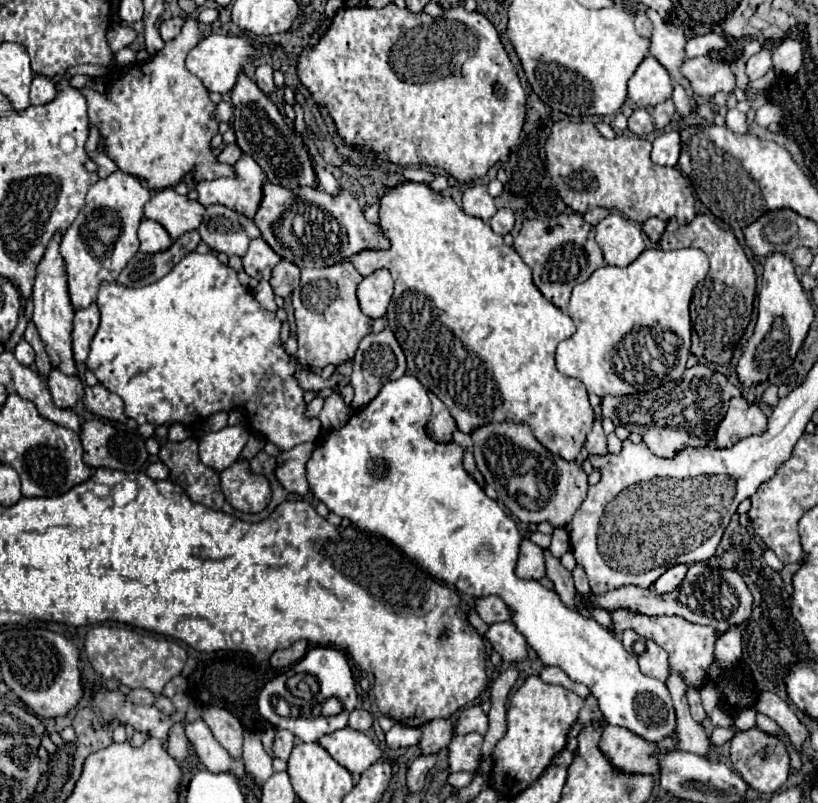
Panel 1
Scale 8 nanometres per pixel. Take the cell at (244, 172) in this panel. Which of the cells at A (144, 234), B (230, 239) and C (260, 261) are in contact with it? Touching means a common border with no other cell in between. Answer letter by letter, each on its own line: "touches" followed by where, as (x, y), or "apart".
A: apart
B: touches (231, 209)
C: apart

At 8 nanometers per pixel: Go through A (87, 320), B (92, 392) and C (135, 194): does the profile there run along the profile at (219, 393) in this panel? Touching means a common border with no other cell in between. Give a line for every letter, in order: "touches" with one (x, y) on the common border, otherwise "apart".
A: touches (94, 335)
B: touches (117, 395)
C: touches (99, 288)

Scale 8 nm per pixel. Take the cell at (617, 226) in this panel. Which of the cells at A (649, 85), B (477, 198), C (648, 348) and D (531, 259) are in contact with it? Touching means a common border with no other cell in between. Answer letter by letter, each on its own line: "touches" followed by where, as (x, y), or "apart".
A: apart
B: apart
C: touches (626, 265)
D: touches (599, 246)

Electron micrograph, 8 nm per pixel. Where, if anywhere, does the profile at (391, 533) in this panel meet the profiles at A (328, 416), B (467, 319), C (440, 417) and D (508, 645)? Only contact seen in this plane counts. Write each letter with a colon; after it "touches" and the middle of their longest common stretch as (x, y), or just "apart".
A: touches (342, 425)
B: touches (418, 380)
C: touches (428, 421)
D: touches (519, 632)

